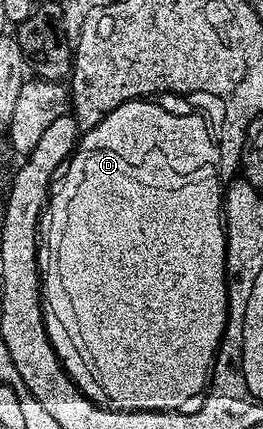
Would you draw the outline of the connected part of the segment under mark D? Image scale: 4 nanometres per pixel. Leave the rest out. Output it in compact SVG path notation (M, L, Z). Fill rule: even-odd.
M136 100L126 102L117 107L113 112L109 112L109 116L105 116L105 120L101 120L101 124L97 124L91 130L86 131L80 137L72 155L67 159L61 170L61 177L64 186L54 189L55 210L51 210L51 214L55 214L55 218L51 218L51 274L45 274L45 305L47 306L47 326L51 326L51 342L55 342L57 352L55 355L59 357L61 368L75 382L79 390L86 396L90 402L94 402L100 408L110 408L112 410L125 410L134 412L137 410L150 410L152 412L173 412L182 409L190 398L199 395L208 385L210 373L214 365L214 357L219 351L219 343L223 341L223 333L227 330L227 284L229 275L227 272L227 232L225 229L225 215L223 212L223 195L225 193L224 183L221 181L219 173L219 147L216 139L211 139L211 130L207 127L207 122L199 114L174 114L171 110L166 110L163 106L158 106L155 100ZM55 240L59 246L59 264L55 270Z

